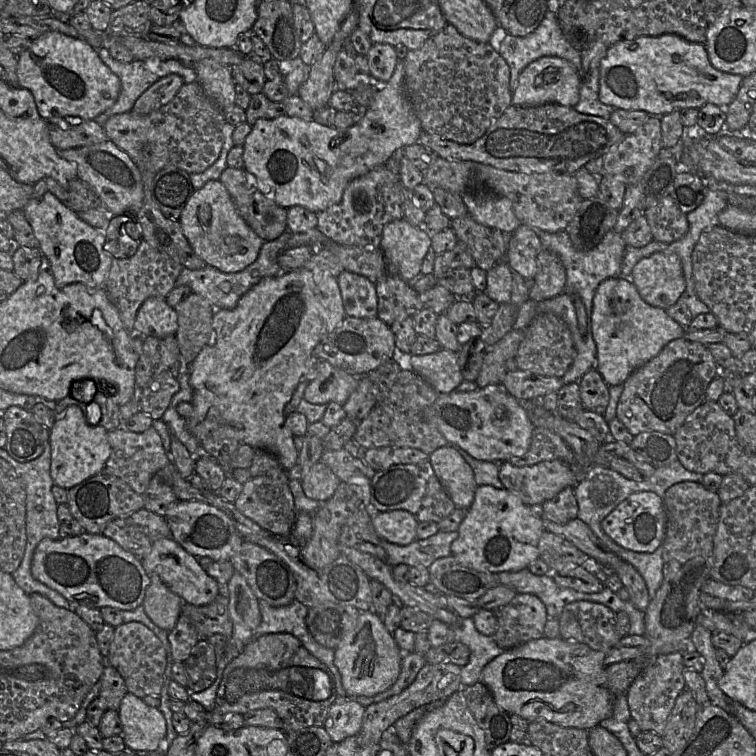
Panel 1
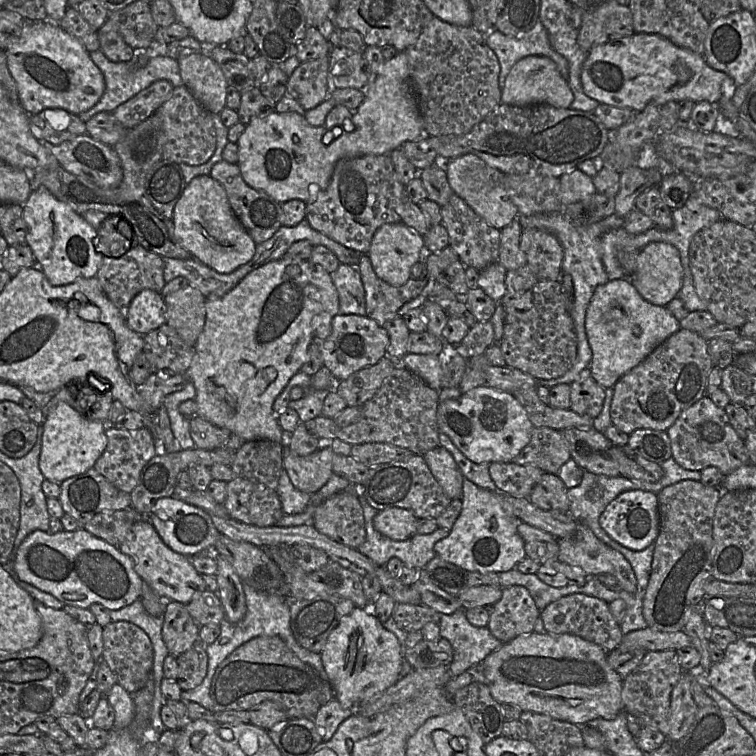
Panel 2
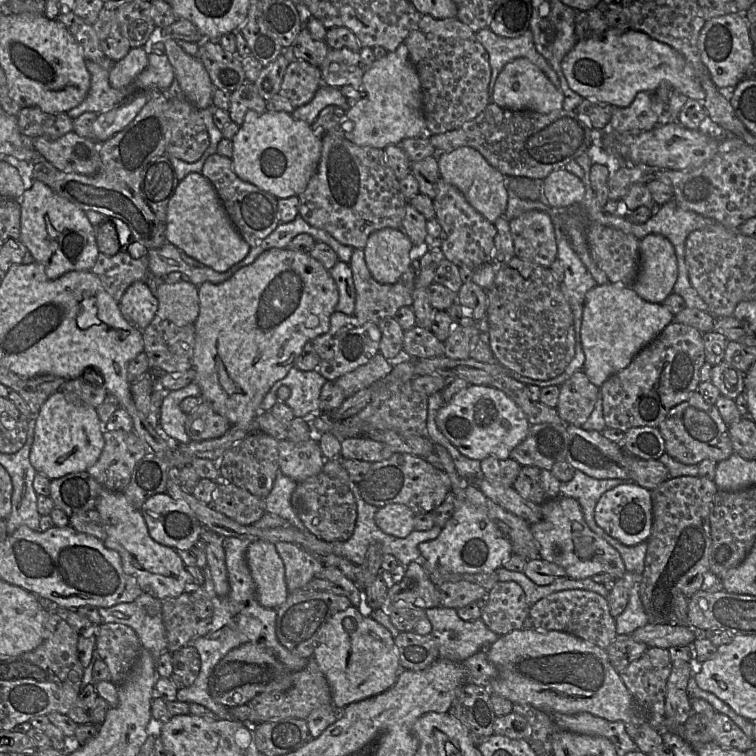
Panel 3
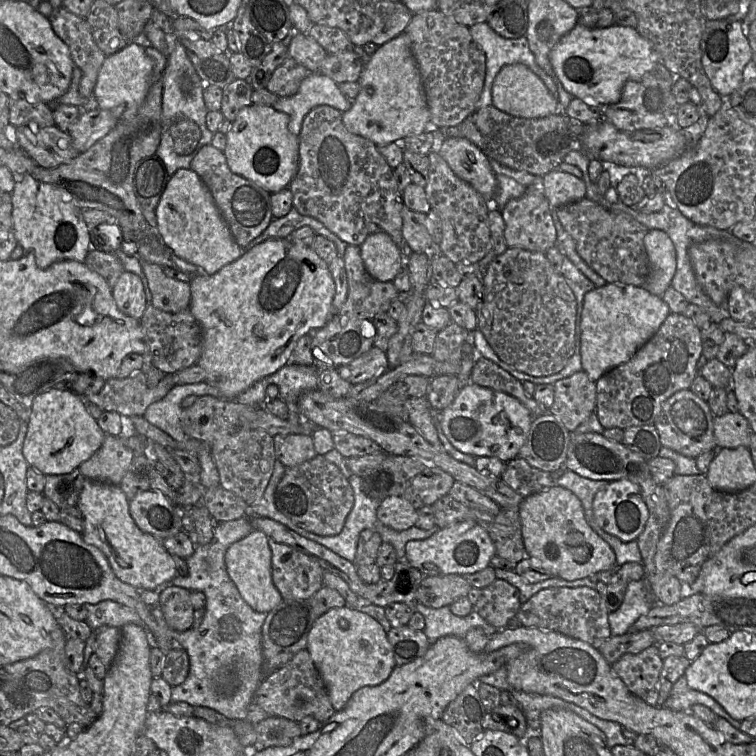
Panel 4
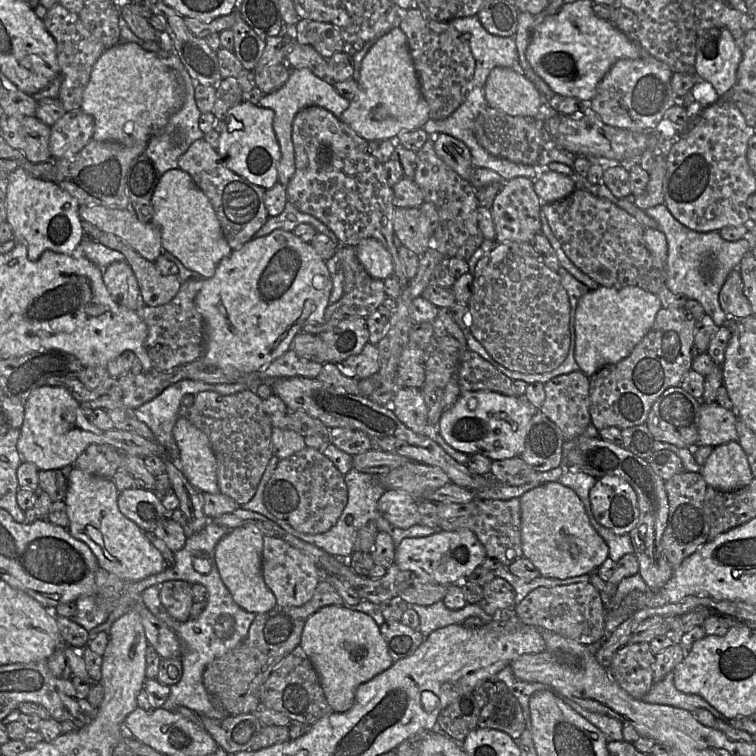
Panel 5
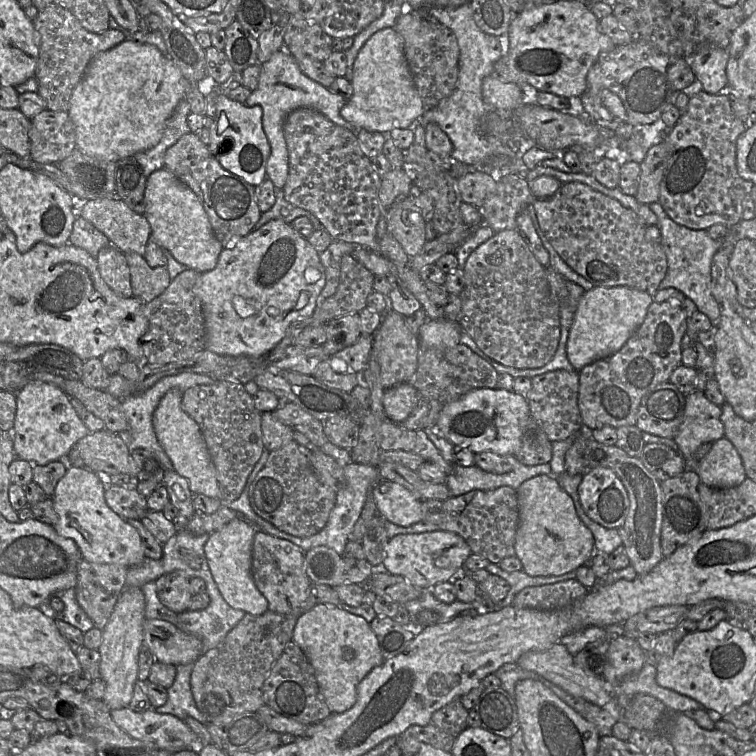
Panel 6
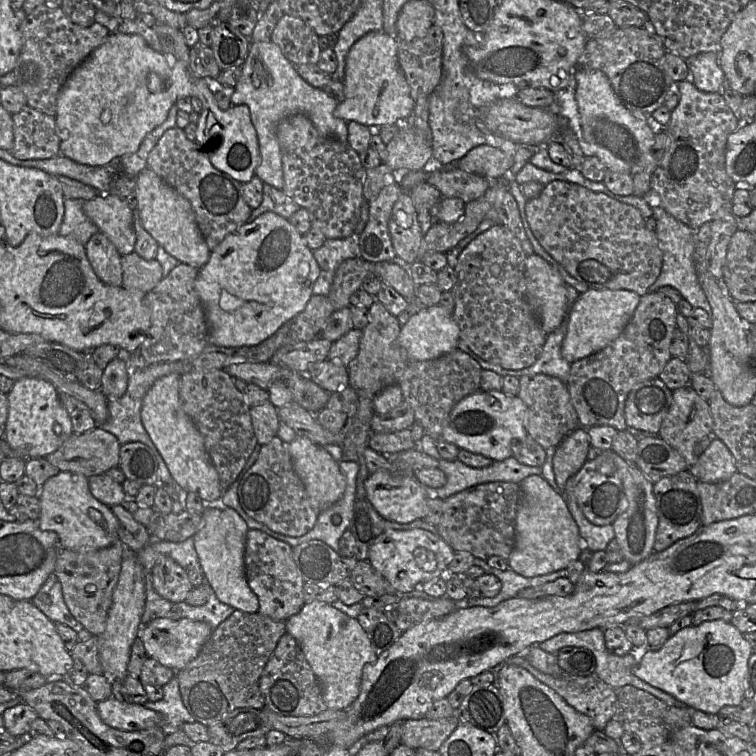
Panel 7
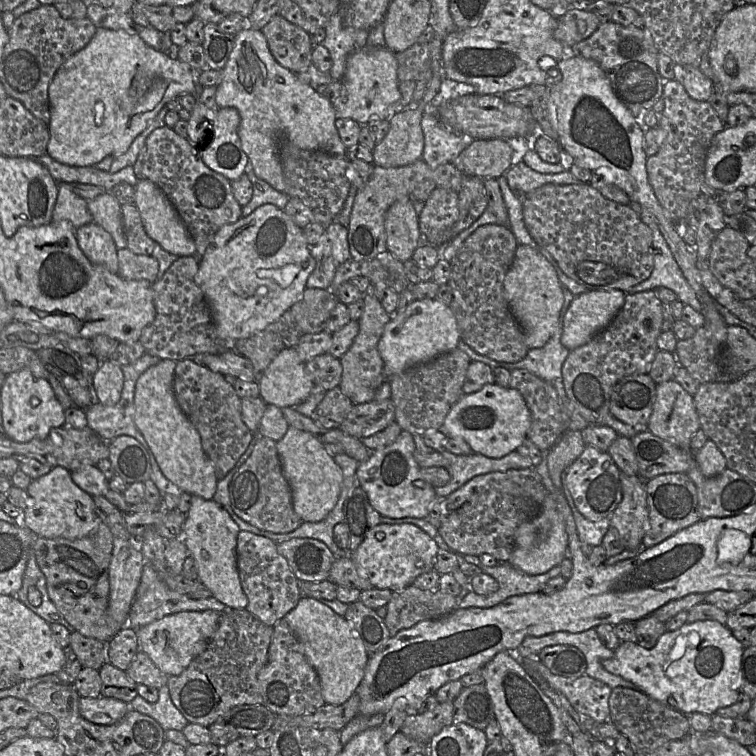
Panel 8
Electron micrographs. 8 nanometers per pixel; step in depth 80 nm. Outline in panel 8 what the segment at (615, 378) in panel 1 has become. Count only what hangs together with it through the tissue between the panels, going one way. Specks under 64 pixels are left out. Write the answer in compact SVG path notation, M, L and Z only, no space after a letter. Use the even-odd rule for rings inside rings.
M589 290L576 296L564 316L561 338L563 346L571 351L588 343L623 307L626 295L622 290Z

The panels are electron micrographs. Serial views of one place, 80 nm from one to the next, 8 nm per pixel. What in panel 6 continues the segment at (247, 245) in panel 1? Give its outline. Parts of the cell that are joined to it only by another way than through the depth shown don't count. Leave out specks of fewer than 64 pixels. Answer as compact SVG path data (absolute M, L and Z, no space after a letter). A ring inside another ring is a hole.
M165 168L153 171L147 177L145 205L144 216L150 224L151 234L163 250L168 250L178 262L200 273L216 267L220 253L225 247L216 237L201 200L186 184Z

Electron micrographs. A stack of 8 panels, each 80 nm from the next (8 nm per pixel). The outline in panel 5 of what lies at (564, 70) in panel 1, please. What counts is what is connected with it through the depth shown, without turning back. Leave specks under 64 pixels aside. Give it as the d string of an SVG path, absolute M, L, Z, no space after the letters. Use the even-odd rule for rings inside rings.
M496 67L485 85L488 106L512 116L541 119L543 98L536 86L512 68Z

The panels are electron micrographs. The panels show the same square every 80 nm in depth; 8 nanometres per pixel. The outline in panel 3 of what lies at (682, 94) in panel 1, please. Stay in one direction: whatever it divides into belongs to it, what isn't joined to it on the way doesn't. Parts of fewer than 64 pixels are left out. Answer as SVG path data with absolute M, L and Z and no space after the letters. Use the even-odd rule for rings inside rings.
M609 28L597 36L578 40L563 59L561 68L569 87L583 98L592 100L597 104L627 107L639 92L656 90L662 84L669 84L673 90L686 95L689 99L702 103L706 97L706 93L696 78L693 69L680 53L669 45L634 29L619 30Z

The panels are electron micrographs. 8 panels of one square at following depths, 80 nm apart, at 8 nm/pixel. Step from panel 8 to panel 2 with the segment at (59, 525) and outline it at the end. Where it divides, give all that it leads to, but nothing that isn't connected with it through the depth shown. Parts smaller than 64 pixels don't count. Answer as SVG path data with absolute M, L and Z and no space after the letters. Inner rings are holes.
M148 519L136 522L118 549L132 559L134 569L145 585L167 601L187 605L197 592L207 590L203 575L196 571L189 557L167 546Z

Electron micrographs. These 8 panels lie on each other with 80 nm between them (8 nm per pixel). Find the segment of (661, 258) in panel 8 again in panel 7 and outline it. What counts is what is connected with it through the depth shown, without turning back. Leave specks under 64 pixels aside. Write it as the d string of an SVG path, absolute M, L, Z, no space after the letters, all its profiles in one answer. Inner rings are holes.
M650 206L653 210L652 218L656 221L655 233L662 251L663 262L661 273L649 288L649 293L657 291L663 286L670 286L678 290L694 308L701 308L711 315L711 306L699 283L694 264L696 246L696 229L691 228L668 214L662 206Z

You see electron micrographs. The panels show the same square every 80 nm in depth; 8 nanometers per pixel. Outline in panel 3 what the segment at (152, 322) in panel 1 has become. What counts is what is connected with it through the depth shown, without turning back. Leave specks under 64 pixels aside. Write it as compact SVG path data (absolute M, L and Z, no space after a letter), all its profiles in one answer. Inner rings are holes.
M136 281L126 289L119 308L132 325L143 331L157 316L158 299L144 281Z

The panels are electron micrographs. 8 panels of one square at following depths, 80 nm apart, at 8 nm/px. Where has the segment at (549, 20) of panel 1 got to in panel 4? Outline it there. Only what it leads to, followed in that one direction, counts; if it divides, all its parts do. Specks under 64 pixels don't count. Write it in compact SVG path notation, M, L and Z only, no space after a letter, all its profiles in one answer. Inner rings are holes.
M486 22L470 26L469 30L486 56L485 82L476 110L492 105L491 90L497 73L502 67L516 63L529 67L544 82L552 95L556 99L559 98L557 84L537 63L526 36L515 39L502 37Z

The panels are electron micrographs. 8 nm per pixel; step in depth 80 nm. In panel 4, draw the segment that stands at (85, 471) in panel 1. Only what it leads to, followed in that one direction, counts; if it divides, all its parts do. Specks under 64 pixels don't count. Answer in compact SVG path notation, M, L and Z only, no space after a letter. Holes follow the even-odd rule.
M54 388L38 395L30 409L28 431L23 441L23 455L29 466L46 475L66 474L78 469L103 444L105 433L86 409L86 402L69 389Z

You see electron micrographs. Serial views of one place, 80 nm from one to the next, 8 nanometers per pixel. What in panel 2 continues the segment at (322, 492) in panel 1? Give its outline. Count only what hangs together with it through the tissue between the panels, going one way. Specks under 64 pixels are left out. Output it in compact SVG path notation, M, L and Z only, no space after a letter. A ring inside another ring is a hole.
M284 448L283 470L297 489L309 494L319 491L334 473L321 449L307 456L298 456Z

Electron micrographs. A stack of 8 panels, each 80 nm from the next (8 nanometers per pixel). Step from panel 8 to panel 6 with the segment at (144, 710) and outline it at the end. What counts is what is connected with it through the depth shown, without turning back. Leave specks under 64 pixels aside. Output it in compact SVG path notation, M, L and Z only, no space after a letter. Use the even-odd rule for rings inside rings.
M194 663L177 666L177 675L172 686L167 688L167 702L160 707L153 707L152 710L161 714L170 714L181 720L192 717L207 725L207 719L196 707L191 691L191 673Z

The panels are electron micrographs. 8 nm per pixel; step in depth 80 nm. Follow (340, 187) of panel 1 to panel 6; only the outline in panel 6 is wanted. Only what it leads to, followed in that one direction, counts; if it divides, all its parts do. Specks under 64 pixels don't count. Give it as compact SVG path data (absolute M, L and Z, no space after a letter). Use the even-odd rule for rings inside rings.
M394 27L373 34L360 49L353 65L353 94L340 110L357 129L388 134L393 129L412 128L426 111L404 52L401 35ZM226 95L217 96L216 106L218 113L224 114L227 123L225 124L223 122L221 147L219 153L214 155L215 158L219 161L223 168L237 176L240 176L249 184L254 186L261 184L267 178L266 166L271 153L270 143L262 125L263 110L261 106L247 106L245 103L229 99Z

